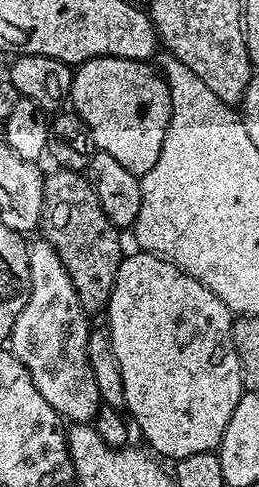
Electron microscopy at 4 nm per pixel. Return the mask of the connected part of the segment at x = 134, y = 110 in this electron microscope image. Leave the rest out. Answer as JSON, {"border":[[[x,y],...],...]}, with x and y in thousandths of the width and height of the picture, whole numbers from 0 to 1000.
{"border":[[[344,119],[282,146],[282,156],[266,207],[282,232],[305,234],[340,255],[367,302],[494,345],[494,353],[537,361],[564,357],[571,345],[618,329],[656,253],[656,191],[637,160],[591,133],[475,119]]]}

